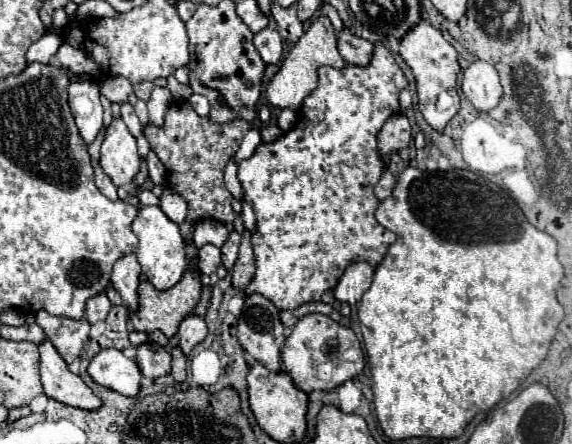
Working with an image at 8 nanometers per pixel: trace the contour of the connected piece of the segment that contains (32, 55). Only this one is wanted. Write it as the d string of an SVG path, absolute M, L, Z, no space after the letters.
M45 32L37 42L33 42L25 54L27 62L43 62L43 64L49 64L51 58L55 56L57 48L63 44L63 38L55 32Z

